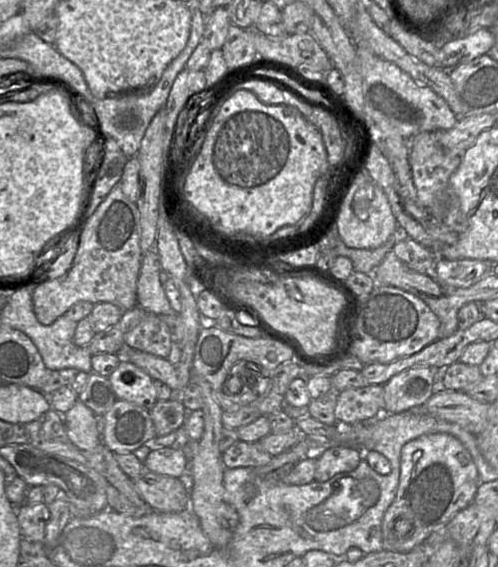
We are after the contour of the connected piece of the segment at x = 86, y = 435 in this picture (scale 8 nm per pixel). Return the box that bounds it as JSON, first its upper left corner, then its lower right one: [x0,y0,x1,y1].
[61,399,101,451]

